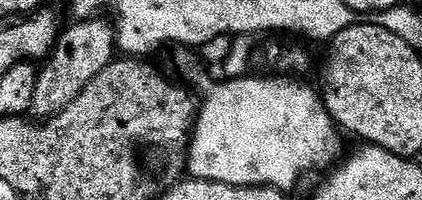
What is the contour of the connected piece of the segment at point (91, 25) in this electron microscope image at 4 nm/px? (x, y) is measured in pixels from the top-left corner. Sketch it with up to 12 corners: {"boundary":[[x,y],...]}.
{"boundary":[[110,18],[72,22],[39,67],[30,114],[61,113],[116,58]]}

